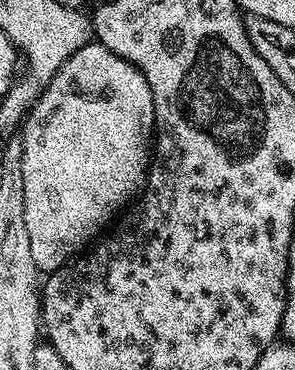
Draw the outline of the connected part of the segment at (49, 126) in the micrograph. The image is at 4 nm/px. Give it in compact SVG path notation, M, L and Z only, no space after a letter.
M97 43L85 45L58 68L56 75L38 96L37 103L26 116L20 136L22 138L22 170L24 171L24 223L28 223L28 239L32 242L32 259L36 262L38 272L42 275L49 275L54 270L61 269L75 255L81 254L103 232L101 229L117 215L118 208L126 204L129 206L145 186L152 164L152 142L156 137L152 87L148 87L148 79L144 79L144 75L135 65L120 59L120 55L108 51L108 47Z

